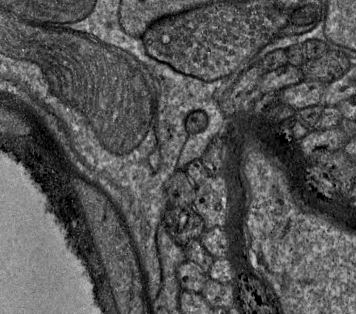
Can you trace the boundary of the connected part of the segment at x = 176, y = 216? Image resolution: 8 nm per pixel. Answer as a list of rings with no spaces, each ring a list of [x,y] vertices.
[[[192,205],[169,206],[163,215],[163,223],[172,238],[183,247],[189,244],[192,240],[200,239],[203,232],[206,230],[203,219]]]

